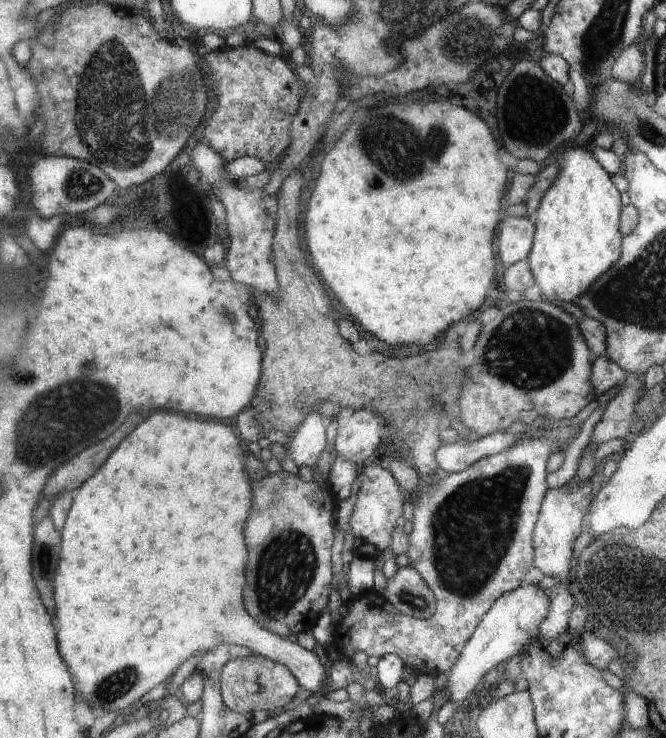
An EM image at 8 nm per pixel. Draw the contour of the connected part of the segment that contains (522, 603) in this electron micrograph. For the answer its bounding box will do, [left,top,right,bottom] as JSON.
[445,584,550,703]

